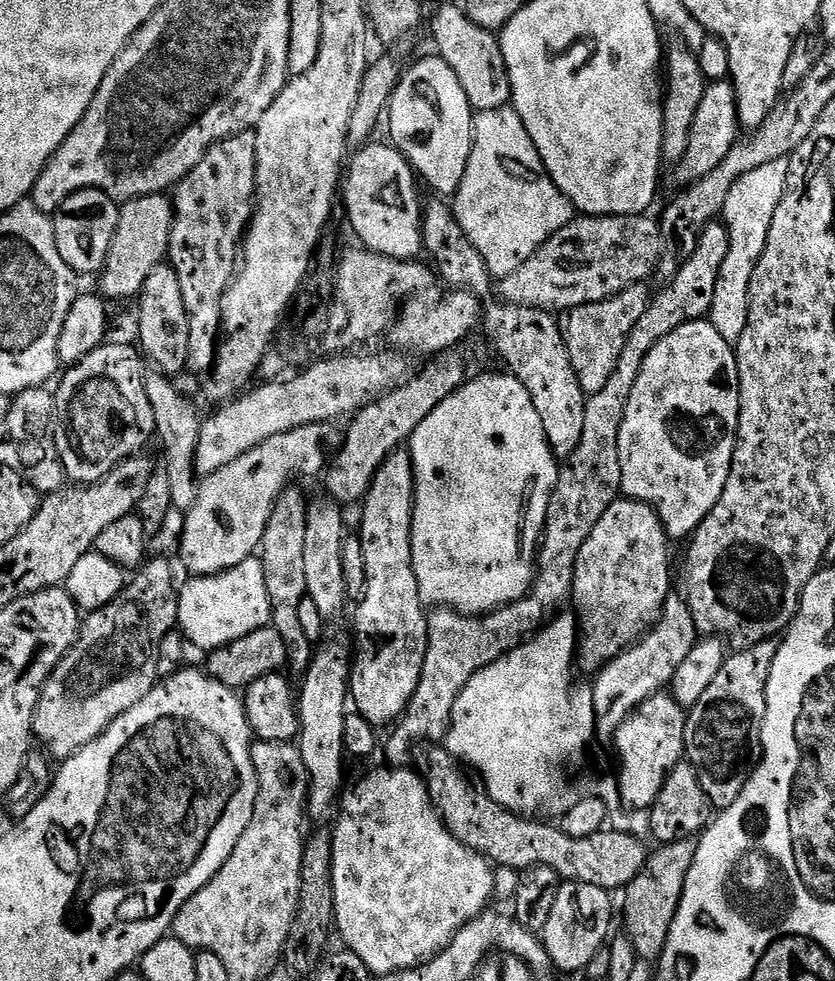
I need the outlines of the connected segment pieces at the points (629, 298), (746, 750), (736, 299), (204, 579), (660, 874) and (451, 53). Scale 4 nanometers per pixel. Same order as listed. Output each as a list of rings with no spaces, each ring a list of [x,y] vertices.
[[[647,283],[635,284],[602,302],[578,306],[563,313],[564,345],[570,354],[574,374],[578,374],[578,382],[585,394],[602,390],[602,386],[606,386],[606,381],[610,379],[610,374],[614,374],[622,346],[626,346],[626,338],[630,330],[634,330],[634,322],[638,322],[638,318],[646,314],[652,303],[653,293],[648,292],[648,287]]]
[[[770,639],[741,652],[733,651],[722,670],[714,674],[706,694],[688,712],[684,735],[686,760],[694,766],[713,809],[729,808],[736,801],[764,757],[762,722],[766,718],[766,686],[779,649],[779,643]]]
[[[778,158],[750,170],[734,182],[730,194],[726,194],[726,206],[722,213],[722,223],[730,234],[730,248],[722,261],[722,270],[718,270],[718,286],[714,286],[714,302],[710,319],[714,330],[726,338],[726,342],[735,345],[742,338],[742,330],[748,325],[750,310],[750,278],[754,278],[754,266],[766,250],[766,238],[770,234],[770,222],[774,222],[774,210],[782,202],[786,190],[786,174],[790,174],[790,159]]]
[[[259,558],[238,562],[217,576],[192,576],[185,588],[179,589],[176,601],[176,622],[185,641],[207,646],[223,646],[254,634],[254,630],[269,627],[272,619],[270,594],[266,594],[266,574]]]
[[[695,839],[661,844],[655,850],[649,851],[644,861],[644,869],[640,875],[629,882],[623,889],[624,896],[624,928],[630,938],[637,957],[641,961],[659,961],[664,953],[664,947],[670,934],[670,926],[676,917],[680,899],[686,886],[686,878],[690,874],[690,866],[694,862],[697,841]]]
[[[444,4],[432,20],[432,40],[440,59],[454,70],[473,113],[509,107],[512,87],[497,33],[486,32],[470,22],[467,11],[456,4]]]

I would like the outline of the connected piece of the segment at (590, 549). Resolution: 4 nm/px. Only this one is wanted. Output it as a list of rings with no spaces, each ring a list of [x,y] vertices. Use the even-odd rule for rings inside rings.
[[[621,498],[602,514],[598,526],[590,530],[590,538],[578,550],[574,570],[571,607],[578,621],[578,668],[589,674],[600,672],[618,654],[639,642],[660,621],[666,598],[673,591],[672,568],[668,565],[670,537],[664,531],[656,511],[649,504]]]

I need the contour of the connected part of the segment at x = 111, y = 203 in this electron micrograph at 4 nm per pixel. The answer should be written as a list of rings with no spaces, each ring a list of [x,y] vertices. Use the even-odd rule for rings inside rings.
[[[87,188],[66,198],[66,202],[59,212],[55,213],[52,221],[54,238],[58,242],[58,254],[62,254],[62,262],[66,262],[66,266],[70,266],[77,274],[99,273],[108,257],[119,217],[120,204],[96,188]]]

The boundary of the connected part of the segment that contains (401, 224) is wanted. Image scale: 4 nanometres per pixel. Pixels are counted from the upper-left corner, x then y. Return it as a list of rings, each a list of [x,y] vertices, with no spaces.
[[[376,143],[353,153],[355,156],[349,161],[342,184],[342,202],[344,198],[348,220],[360,239],[357,241],[369,252],[395,260],[415,261],[424,246],[420,237],[422,204],[416,188],[418,180],[408,160],[396,148]]]

